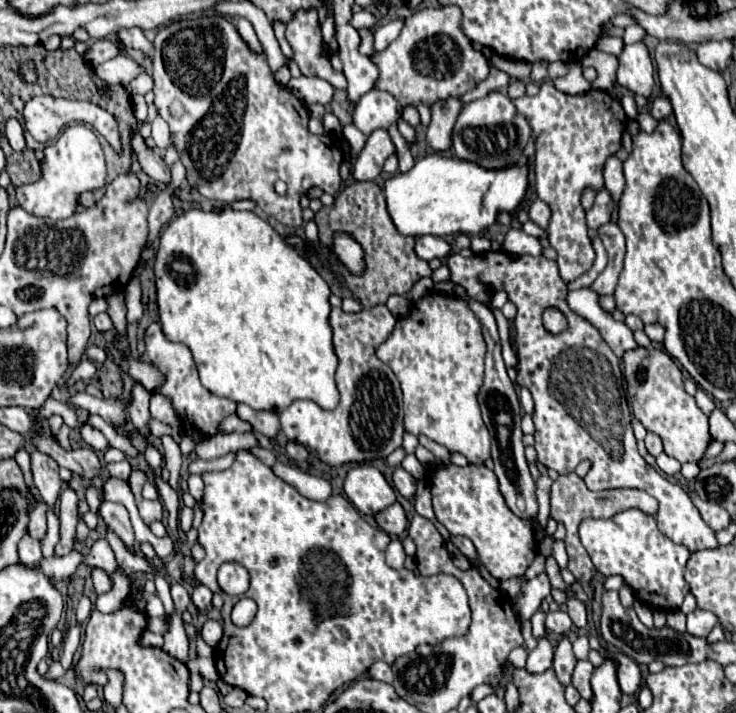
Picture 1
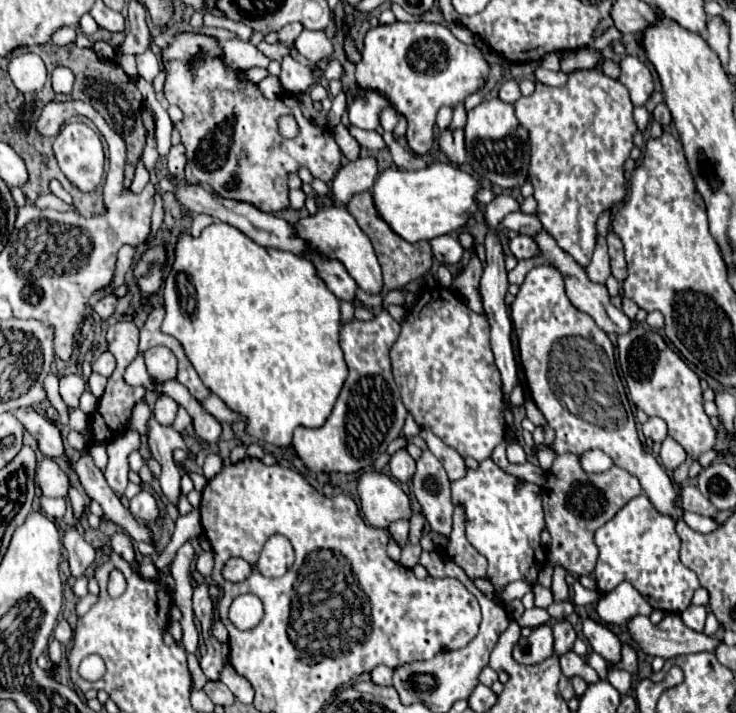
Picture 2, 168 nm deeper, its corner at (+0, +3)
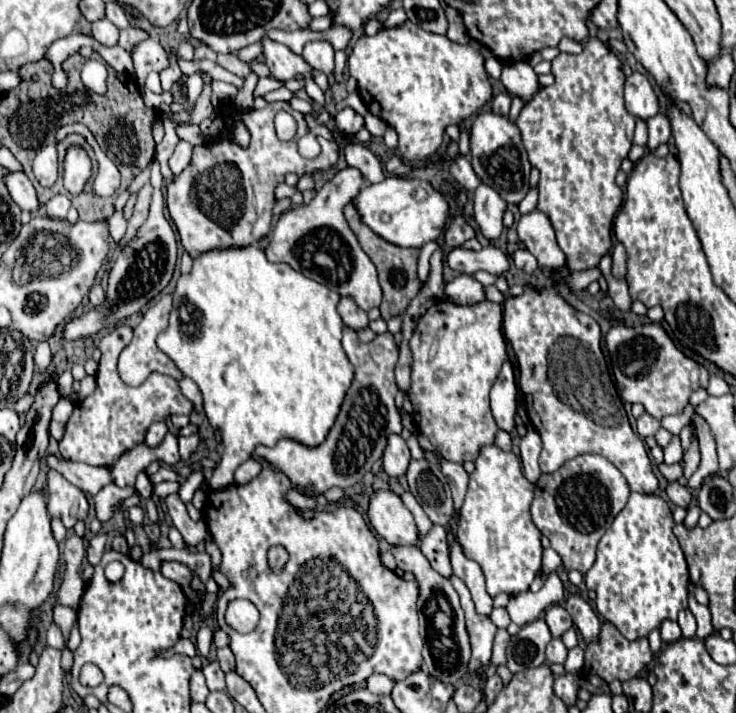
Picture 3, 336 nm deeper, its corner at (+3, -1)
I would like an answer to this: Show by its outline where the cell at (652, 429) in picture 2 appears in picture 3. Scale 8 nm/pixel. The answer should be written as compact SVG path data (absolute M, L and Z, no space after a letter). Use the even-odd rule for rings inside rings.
M641 415L639 419L637 419L637 431L639 431L639 435L641 437L649 437L649 435L655 435L657 431L661 429L661 423L655 419L655 417L651 417L651 415Z

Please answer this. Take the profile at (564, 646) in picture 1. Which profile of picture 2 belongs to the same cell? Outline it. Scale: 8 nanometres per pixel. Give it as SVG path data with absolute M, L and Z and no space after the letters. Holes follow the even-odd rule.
M562 619L562 621L554 623L552 629L554 629L554 649L556 649L556 653L562 655L562 653L570 651L574 641L576 641L576 631L570 625L570 621Z

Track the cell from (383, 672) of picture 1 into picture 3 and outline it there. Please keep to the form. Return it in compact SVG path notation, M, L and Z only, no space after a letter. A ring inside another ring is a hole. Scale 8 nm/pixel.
M373 673L369 679L367 679L367 689L373 693L373 695L389 695L391 689L393 689L393 683L387 675L381 675L381 673Z

